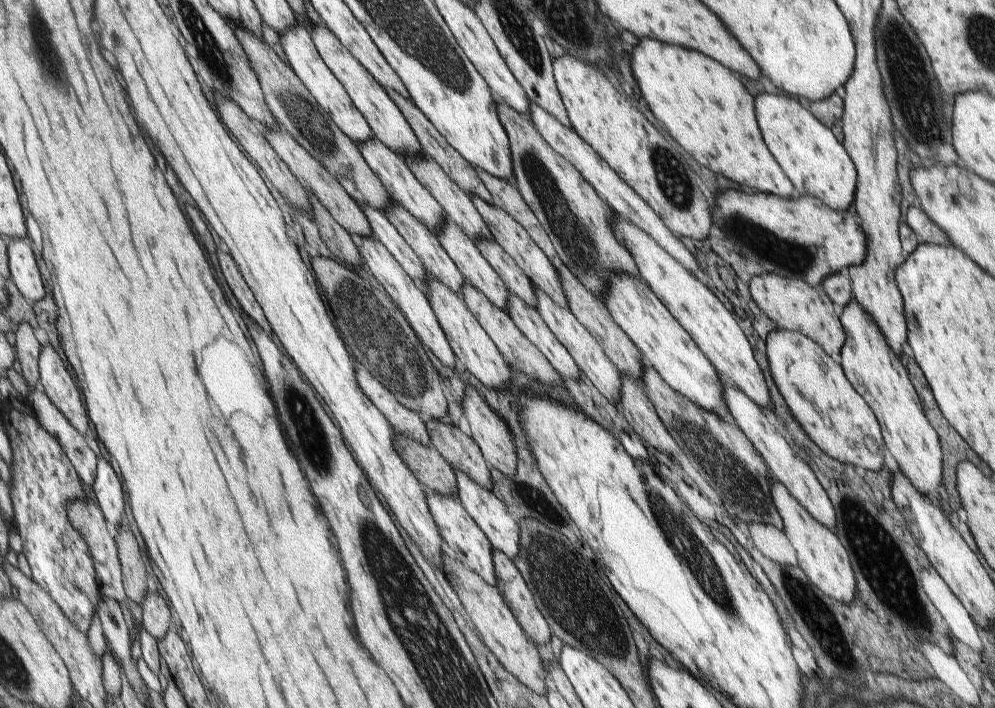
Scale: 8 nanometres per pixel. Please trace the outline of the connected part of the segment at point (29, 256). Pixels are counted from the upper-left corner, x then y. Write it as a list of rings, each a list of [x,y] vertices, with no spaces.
[[[14,239],[9,243],[9,257],[13,279],[24,296],[35,304],[46,298],[44,278],[36,260],[32,246],[22,239]]]

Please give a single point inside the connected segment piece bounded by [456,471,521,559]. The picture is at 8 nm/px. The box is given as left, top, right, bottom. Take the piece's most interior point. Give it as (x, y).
(489, 511)

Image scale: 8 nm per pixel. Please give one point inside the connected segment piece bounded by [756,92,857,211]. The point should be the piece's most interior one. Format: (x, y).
(816, 163)

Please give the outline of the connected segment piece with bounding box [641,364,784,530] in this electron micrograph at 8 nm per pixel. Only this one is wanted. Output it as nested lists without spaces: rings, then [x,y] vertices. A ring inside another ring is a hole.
[[[645,364],[641,376],[644,391],[653,401],[666,430],[686,454],[690,464],[698,470],[720,496],[726,510],[744,520],[776,526],[783,530],[784,522],[777,510],[770,486],[770,469],[766,466],[760,451],[750,442],[734,419],[725,419],[704,410],[683,394],[675,391],[652,366]]]

